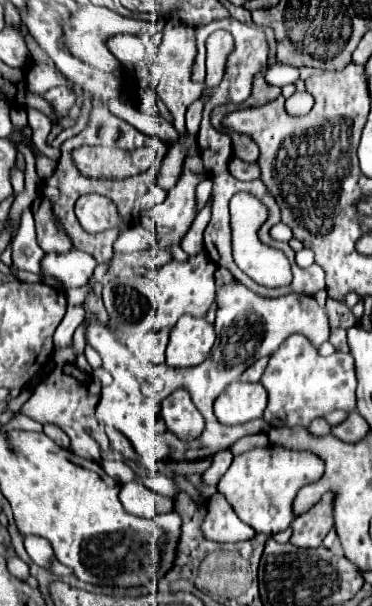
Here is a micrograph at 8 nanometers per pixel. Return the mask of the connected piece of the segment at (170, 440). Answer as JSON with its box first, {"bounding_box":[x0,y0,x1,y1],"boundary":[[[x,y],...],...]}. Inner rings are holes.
{"bounding_box":[84,283,330,476],"boundary":[[[228,283],[218,289],[218,311],[216,311],[216,333],[218,333],[218,343],[216,351],[206,357],[204,363],[186,367],[186,369],[174,369],[168,365],[154,365],[154,363],[142,363],[136,359],[136,355],[122,345],[114,332],[102,325],[98,319],[90,317],[84,321],[86,329],[86,343],[98,351],[102,357],[102,365],[112,378],[114,383],[118,383],[127,393],[127,403],[116,404],[114,411],[111,411],[110,404],[99,405],[95,410],[95,418],[100,424],[114,426],[118,431],[108,431],[112,437],[112,447],[120,451],[125,459],[132,459],[142,466],[162,466],[162,459],[168,464],[176,463],[181,475],[191,476],[190,463],[206,459],[222,449],[232,447],[240,437],[250,435],[250,433],[268,433],[270,425],[264,419],[256,419],[250,423],[242,423],[236,427],[226,427],[218,423],[214,415],[214,401],[216,395],[220,395],[228,383],[238,379],[242,371],[246,371],[254,361],[260,357],[272,355],[286,337],[292,333],[302,333],[310,341],[314,341],[316,347],[320,347],[324,341],[330,337],[330,323],[326,311],[308,295],[284,295],[276,299],[264,299],[252,293],[246,285],[242,283]],[[184,387],[198,411],[206,419],[206,429],[204,433],[194,439],[192,443],[180,440],[171,433],[161,417],[161,403],[176,389]]]}

